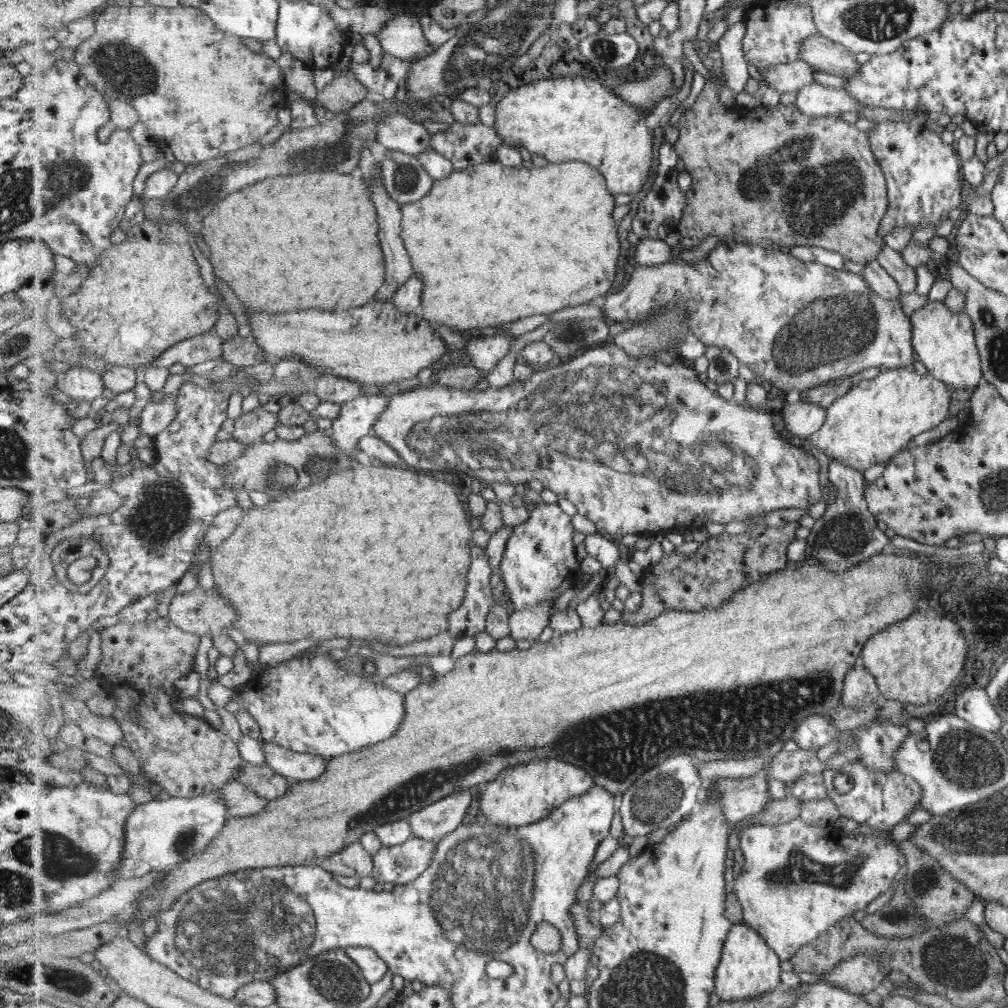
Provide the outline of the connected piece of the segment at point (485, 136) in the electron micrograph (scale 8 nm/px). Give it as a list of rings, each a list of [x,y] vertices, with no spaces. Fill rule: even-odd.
[[[456,121],[450,124],[446,131],[435,133],[432,136],[432,149],[451,160],[456,171],[494,162],[500,144],[496,130],[483,123],[465,124]]]

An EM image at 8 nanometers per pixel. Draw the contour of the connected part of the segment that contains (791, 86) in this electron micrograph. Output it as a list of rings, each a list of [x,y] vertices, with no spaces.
[[[796,60],[794,63],[777,64],[761,73],[767,86],[777,92],[798,92],[804,86],[815,82],[815,68],[811,63]]]

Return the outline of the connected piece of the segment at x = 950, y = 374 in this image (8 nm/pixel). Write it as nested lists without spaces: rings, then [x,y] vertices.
[[[927,300],[914,310],[910,320],[910,344],[915,359],[926,368],[929,376],[949,385],[950,389],[973,390],[983,370],[979,370],[979,353],[975,350],[975,330],[964,311],[949,311],[942,301]]]

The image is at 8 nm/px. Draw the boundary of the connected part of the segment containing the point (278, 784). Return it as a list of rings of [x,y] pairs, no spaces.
[[[244,764],[239,768],[240,776],[238,781],[245,784],[251,792],[257,796],[270,800],[283,797],[289,791],[293,782],[285,776],[277,774],[273,768],[268,765]]]

